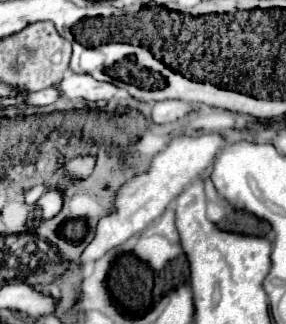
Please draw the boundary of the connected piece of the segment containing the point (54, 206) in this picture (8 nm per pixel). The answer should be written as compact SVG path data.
M60 187L46 191L46 193L36 201L36 207L42 211L42 215L40 215L38 219L28 221L28 225L30 225L30 227L38 227L42 221L48 221L48 219L56 217L56 215L62 211L62 203L64 203L62 199L64 199L64 193L62 193Z

